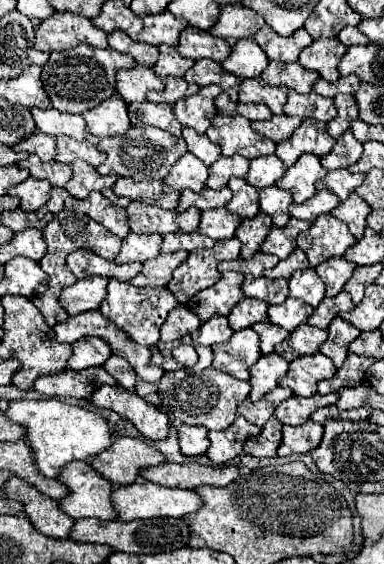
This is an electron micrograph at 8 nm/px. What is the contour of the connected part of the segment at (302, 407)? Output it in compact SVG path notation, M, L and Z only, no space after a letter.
M332 392L328 396L320 396L314 394L310 398L302 398L302 396L292 396L288 400L284 400L280 406L276 406L274 416L282 422L282 424L304 424L310 414L322 406L332 406L338 400L338 394Z

